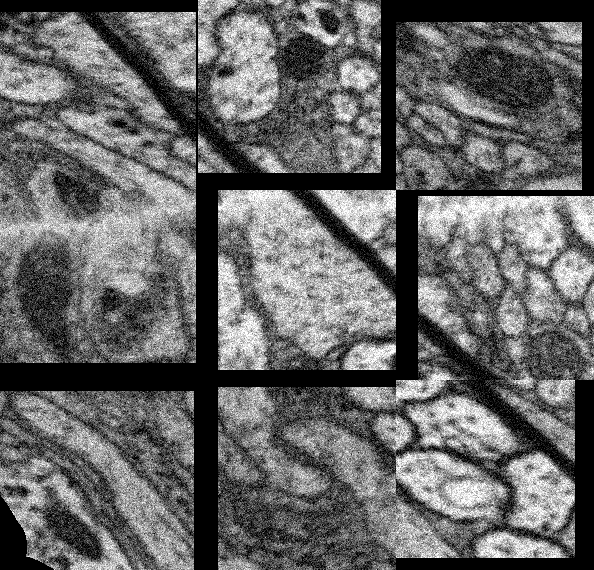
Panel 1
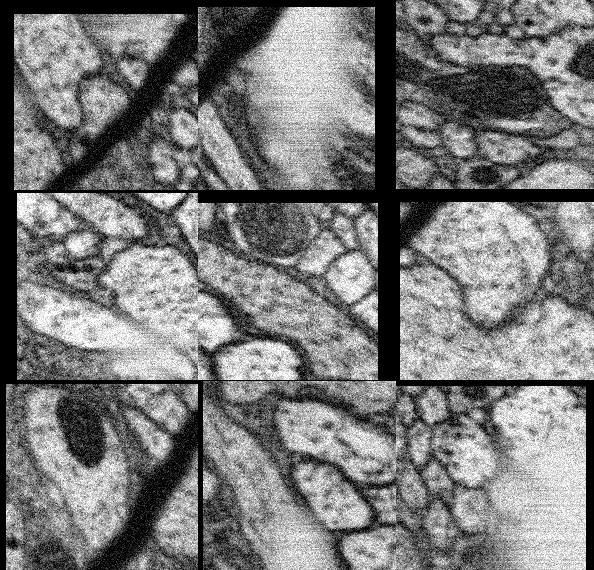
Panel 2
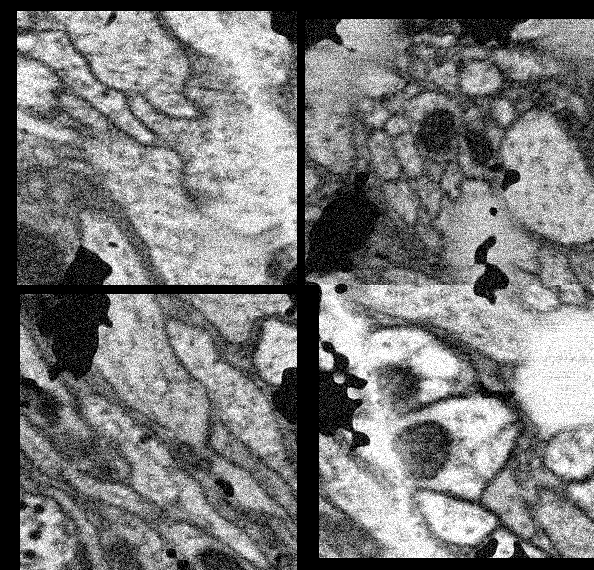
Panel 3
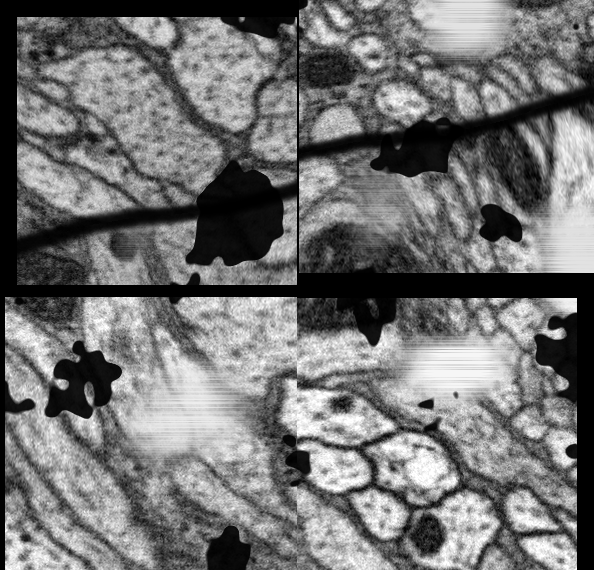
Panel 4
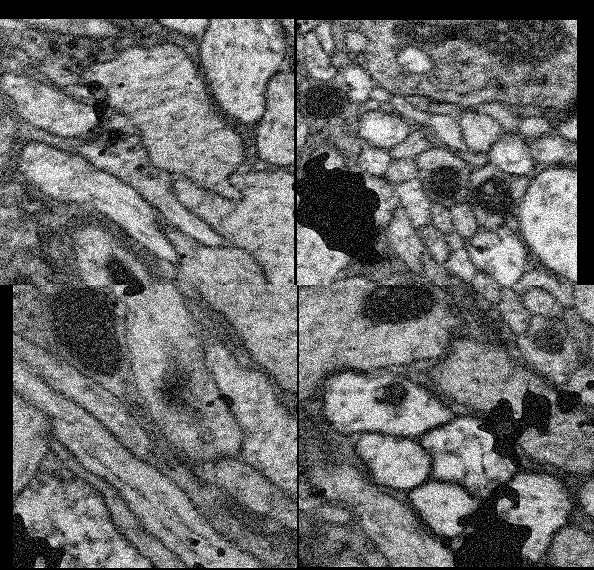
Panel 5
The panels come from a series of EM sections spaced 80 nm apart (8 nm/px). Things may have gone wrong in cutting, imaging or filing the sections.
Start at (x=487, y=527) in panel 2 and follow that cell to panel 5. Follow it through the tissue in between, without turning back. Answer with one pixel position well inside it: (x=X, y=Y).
(x=539, y=301)

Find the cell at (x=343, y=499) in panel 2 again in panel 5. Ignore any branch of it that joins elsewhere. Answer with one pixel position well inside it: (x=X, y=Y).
(x=397, y=463)

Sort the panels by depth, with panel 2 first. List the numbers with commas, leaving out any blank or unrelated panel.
2, 1, 5, 4, 3

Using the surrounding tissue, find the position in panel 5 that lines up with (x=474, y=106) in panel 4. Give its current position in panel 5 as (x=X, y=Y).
(x=453, y=133)

